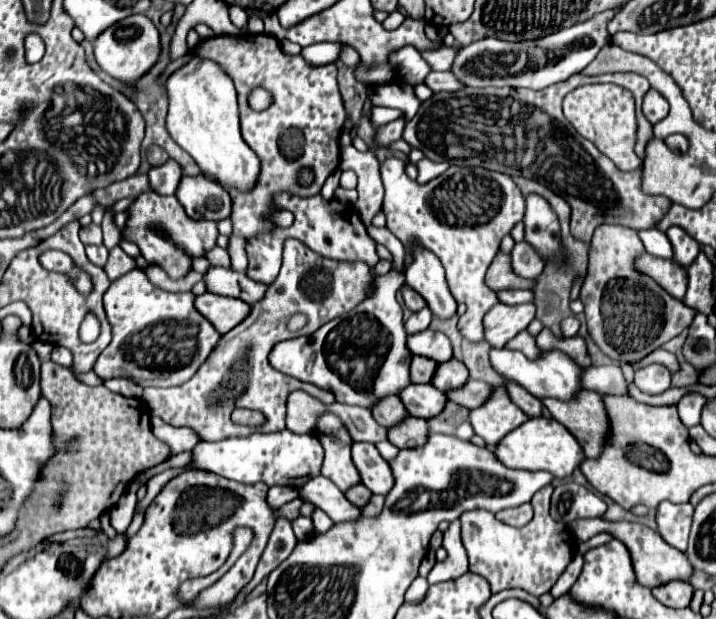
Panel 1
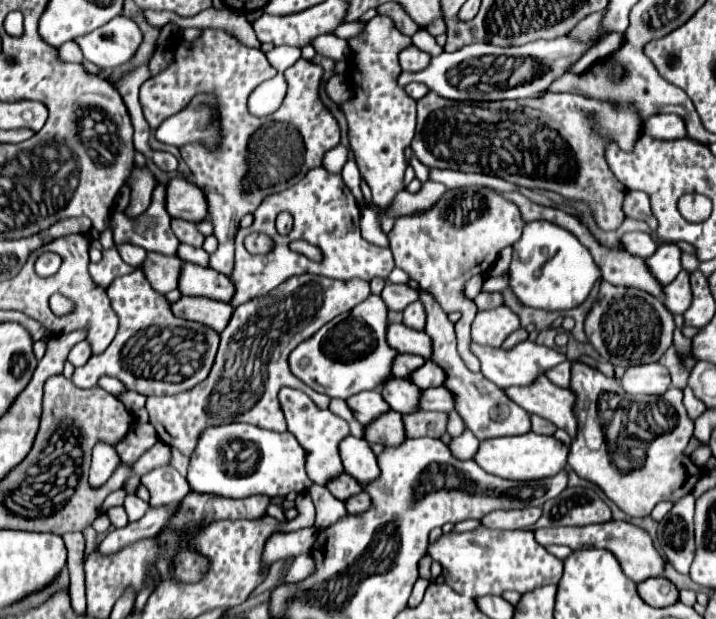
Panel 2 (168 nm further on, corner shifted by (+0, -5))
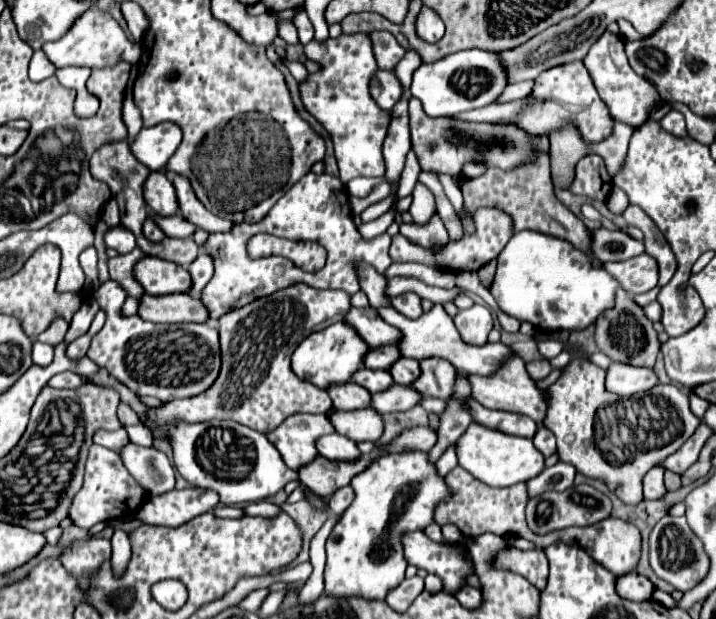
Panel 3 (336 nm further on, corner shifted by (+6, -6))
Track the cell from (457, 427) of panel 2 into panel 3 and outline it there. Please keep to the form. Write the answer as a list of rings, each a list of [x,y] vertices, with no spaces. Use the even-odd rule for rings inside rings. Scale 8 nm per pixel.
[[[424,396],[420,400],[420,406],[426,410],[426,412],[434,412],[434,414],[440,414],[444,408],[446,408],[446,402],[440,400],[440,398],[432,398],[432,396]]]

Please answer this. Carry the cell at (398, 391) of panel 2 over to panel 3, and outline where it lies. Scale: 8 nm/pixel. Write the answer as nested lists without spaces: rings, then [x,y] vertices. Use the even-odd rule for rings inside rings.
[[[360,368],[352,374],[352,380],[356,384],[364,386],[366,390],[370,390],[372,394],[386,390],[392,384],[392,376],[388,374],[388,370],[364,370],[364,368]]]

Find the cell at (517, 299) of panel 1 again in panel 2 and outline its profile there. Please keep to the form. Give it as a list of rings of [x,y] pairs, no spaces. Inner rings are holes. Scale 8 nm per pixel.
[[[482,291],[474,303],[480,307],[480,309],[494,309],[494,307],[500,307],[504,305],[504,297],[502,293],[488,293],[488,291]]]

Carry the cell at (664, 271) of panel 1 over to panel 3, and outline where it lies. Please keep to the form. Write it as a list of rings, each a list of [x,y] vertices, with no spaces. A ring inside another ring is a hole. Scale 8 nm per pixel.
[[[534,150],[536,160],[526,162],[510,172],[504,172],[500,168],[488,168],[486,174],[464,180],[462,182],[462,196],[464,196],[464,208],[472,214],[478,208],[498,208],[506,212],[512,218],[512,232],[520,230],[534,230],[546,236],[554,236],[560,240],[570,242],[578,250],[586,252],[590,258],[592,254],[588,252],[588,242],[590,242],[590,230],[578,220],[556,196],[554,196],[554,186],[550,182],[550,158],[542,150]]]

